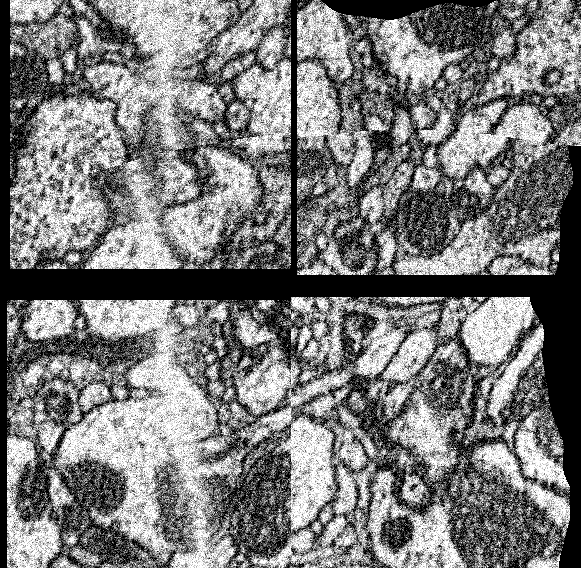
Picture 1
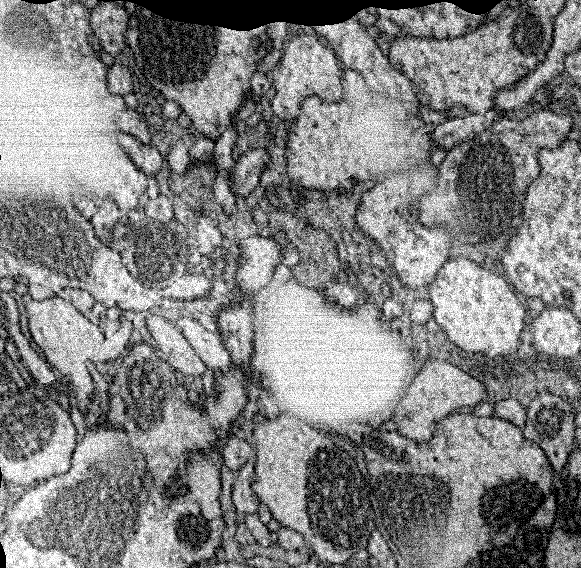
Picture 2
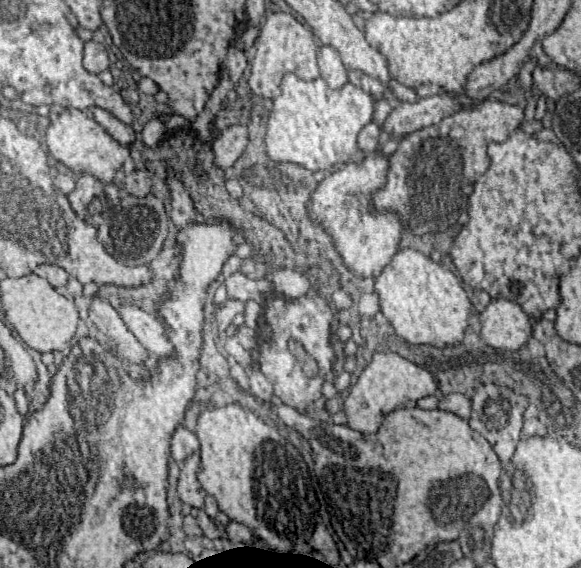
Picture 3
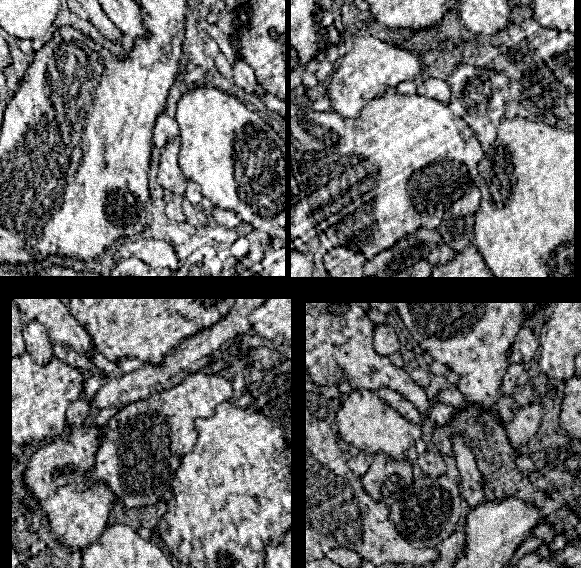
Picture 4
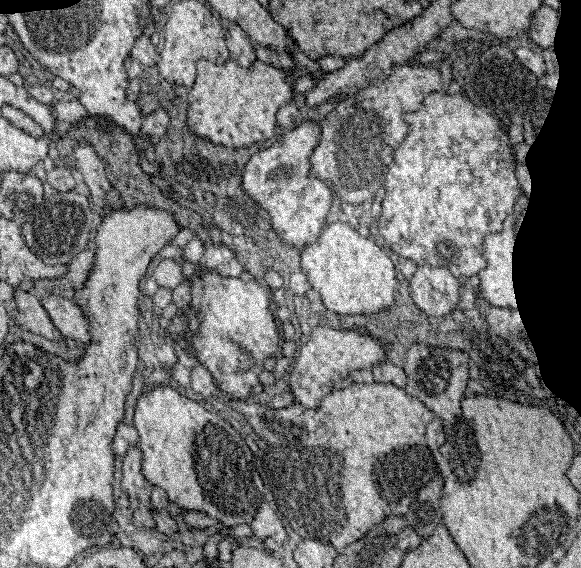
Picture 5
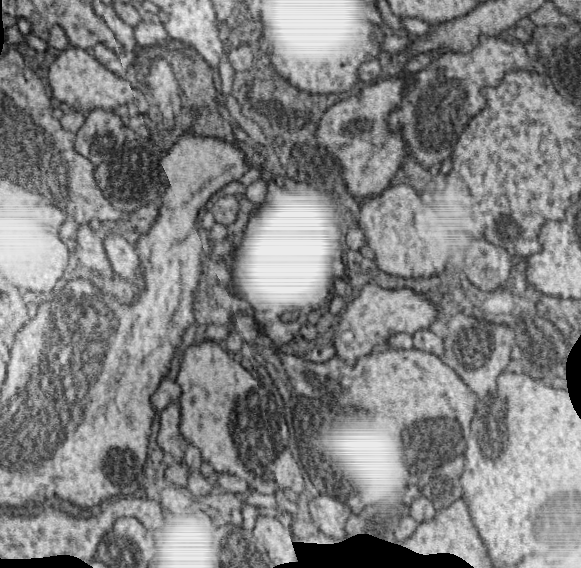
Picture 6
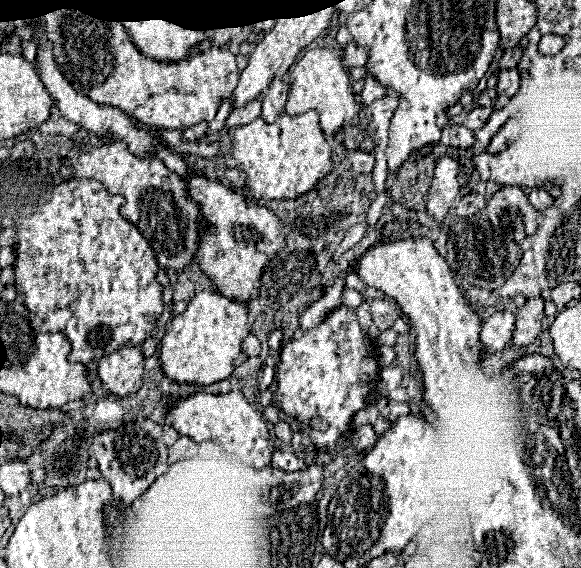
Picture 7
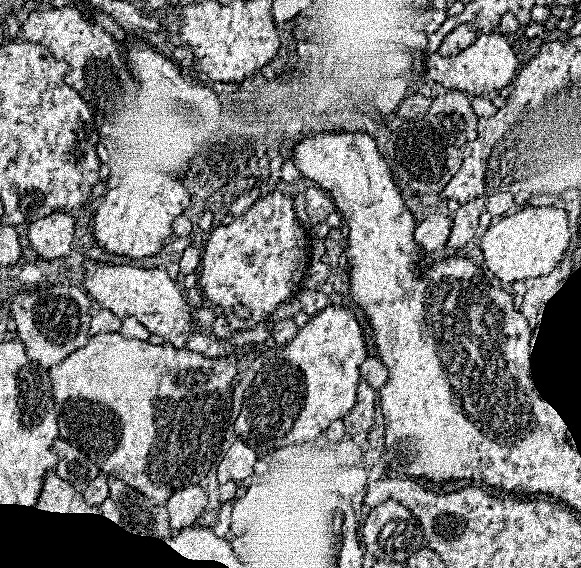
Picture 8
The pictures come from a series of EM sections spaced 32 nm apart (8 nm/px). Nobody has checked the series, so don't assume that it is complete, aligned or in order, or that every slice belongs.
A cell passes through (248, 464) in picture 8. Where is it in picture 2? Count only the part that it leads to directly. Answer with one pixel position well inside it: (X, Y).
(380, 551)

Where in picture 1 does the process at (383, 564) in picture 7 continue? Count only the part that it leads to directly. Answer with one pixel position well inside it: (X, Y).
(301, 541)

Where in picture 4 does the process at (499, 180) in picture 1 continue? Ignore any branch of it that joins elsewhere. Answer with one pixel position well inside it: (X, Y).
(360, 465)

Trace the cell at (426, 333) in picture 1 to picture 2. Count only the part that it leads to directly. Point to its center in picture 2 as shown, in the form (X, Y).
(177, 352)

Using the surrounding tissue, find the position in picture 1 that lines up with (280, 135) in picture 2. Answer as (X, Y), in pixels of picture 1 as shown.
(343, 97)

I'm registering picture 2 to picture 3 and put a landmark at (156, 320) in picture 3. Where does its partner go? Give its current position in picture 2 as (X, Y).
(209, 329)

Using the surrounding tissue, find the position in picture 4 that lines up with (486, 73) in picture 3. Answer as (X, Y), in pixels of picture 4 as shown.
(192, 349)

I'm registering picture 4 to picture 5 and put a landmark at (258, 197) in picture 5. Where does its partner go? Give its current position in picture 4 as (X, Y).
(43, 492)

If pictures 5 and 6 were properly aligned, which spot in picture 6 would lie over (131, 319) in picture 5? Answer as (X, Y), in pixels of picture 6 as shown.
(191, 276)

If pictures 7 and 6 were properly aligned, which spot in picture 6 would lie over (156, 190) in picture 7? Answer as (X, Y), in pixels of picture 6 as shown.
(449, 82)

